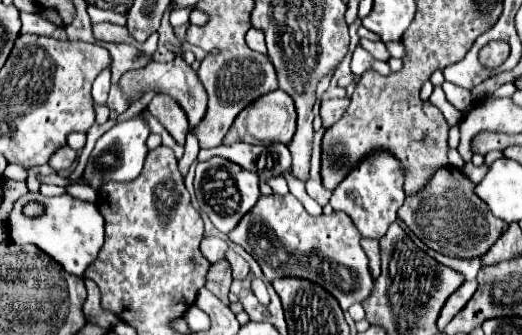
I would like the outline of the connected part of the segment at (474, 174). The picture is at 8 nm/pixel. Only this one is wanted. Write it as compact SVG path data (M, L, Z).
M467 163L467 165L463 167L463 173L465 173L473 183L479 183L479 181L485 177L485 173L487 173L487 165L475 167L473 163Z

